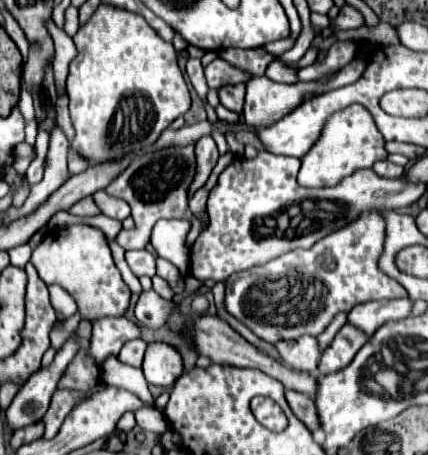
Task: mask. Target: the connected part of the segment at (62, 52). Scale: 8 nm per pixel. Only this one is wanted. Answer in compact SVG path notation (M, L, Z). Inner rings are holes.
M49 23L49 33L55 43L55 57L53 57L53 77L55 77L55 89L57 95L63 95L65 91L65 79L67 79L67 67L71 59L75 57L75 45L73 39L61 31L55 23Z

